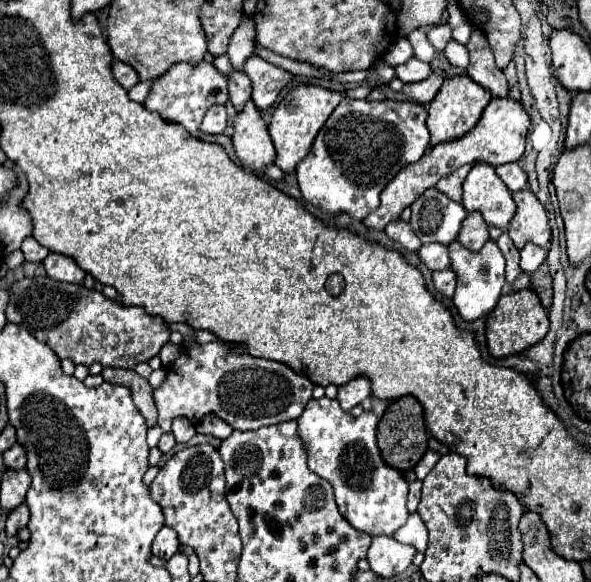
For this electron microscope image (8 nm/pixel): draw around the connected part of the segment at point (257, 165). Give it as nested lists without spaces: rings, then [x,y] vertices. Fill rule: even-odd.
[[[252,100],[236,116],[232,144],[234,144],[240,164],[244,168],[262,172],[264,168],[274,164],[274,158],[276,158],[274,144],[270,140],[266,124],[260,116],[260,110],[254,108]]]

